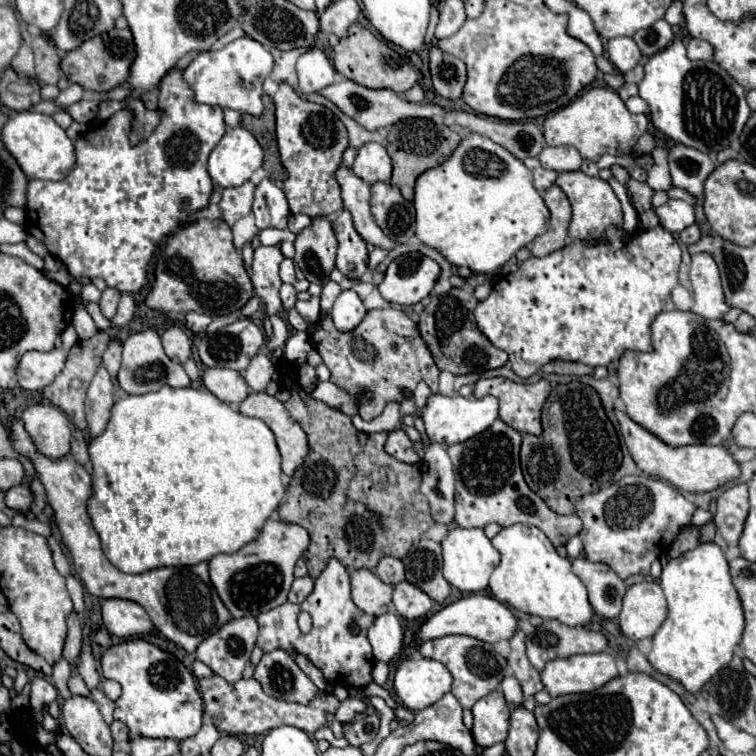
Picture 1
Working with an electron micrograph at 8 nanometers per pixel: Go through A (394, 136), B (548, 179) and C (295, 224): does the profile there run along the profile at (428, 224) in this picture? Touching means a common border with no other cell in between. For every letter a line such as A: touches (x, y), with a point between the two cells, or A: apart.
A: touches (433, 167)
B: touches (532, 177)
C: apart

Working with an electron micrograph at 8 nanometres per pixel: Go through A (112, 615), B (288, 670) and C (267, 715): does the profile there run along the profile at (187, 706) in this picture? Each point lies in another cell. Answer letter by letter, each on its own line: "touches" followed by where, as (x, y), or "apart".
A: touches (132, 637)
B: apart
C: touches (202, 698)

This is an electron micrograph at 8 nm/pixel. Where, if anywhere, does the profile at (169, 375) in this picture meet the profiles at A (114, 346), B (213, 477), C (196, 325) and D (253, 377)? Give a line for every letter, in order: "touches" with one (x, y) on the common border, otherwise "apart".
A: touches (120, 362)
B: touches (156, 390)
C: apart
D: apart

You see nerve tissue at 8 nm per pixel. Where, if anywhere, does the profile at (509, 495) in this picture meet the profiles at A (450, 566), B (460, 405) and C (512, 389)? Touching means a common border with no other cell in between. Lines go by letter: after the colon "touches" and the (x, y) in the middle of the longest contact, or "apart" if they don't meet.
A: touches (469, 527)
B: touches (475, 435)
C: touches (509, 425)

